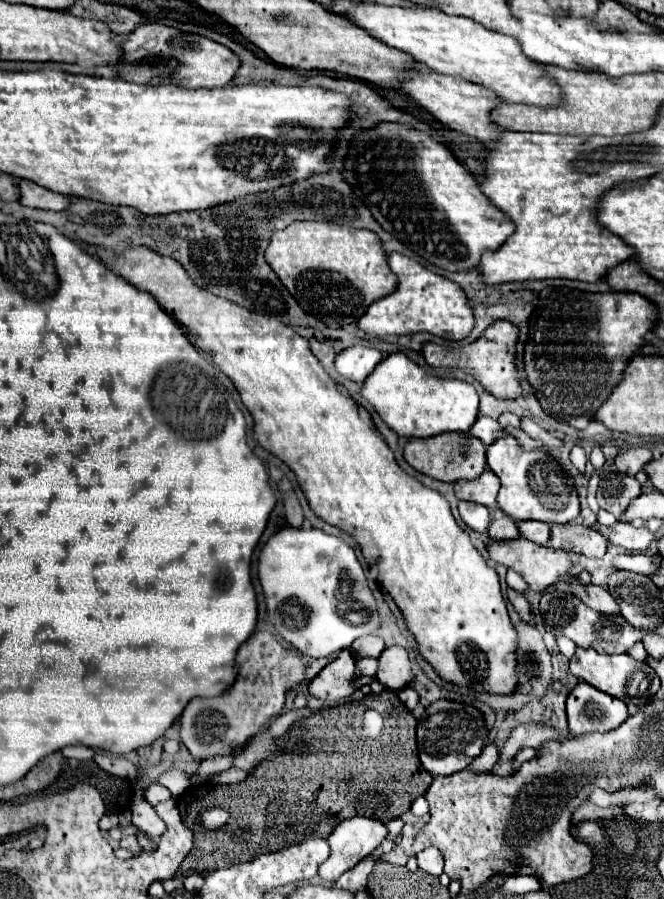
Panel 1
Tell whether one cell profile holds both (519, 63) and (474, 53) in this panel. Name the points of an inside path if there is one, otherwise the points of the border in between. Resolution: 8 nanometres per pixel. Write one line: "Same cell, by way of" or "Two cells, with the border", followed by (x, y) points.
Same cell, by way of (496, 56)

